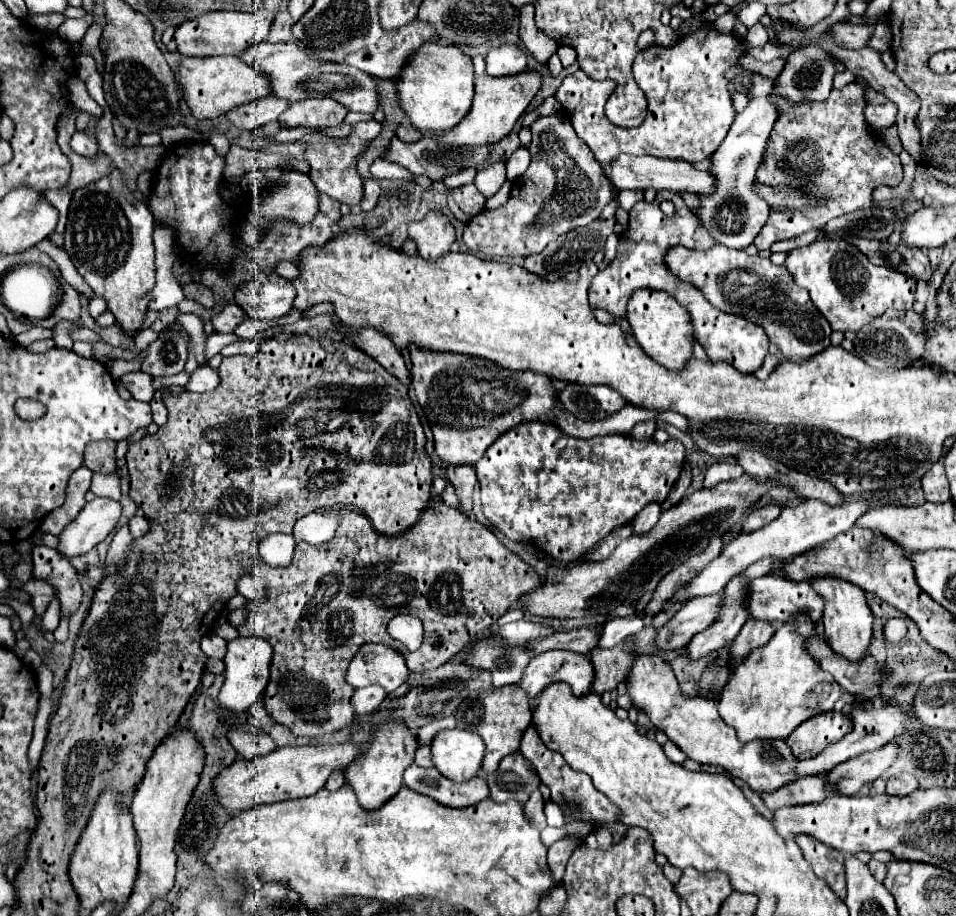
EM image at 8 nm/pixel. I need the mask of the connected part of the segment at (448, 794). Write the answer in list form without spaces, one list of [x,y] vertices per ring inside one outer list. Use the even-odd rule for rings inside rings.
[[[416,763],[404,771],[404,785],[446,807],[470,807],[488,797],[488,781],[484,777],[456,783],[440,775],[438,769],[426,769]]]

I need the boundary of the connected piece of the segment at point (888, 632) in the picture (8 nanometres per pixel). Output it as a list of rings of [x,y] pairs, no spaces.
[[[892,619],[884,627],[884,635],[890,639],[890,643],[898,643],[906,635],[906,625],[902,623],[902,619]]]

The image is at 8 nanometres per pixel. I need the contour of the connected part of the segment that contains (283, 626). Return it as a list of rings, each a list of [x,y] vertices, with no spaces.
[[[438,501],[434,507],[426,509],[422,513],[420,521],[412,529],[408,529],[408,533],[402,533],[400,537],[380,537],[380,533],[376,533],[376,529],[372,529],[372,523],[368,521],[368,517],[364,513],[356,511],[356,509],[340,507],[340,509],[330,509],[328,513],[338,515],[342,519],[340,525],[338,525],[338,529],[336,529],[334,539],[330,539],[330,541],[326,541],[322,545],[314,545],[314,547],[298,543],[296,545],[296,555],[294,555],[292,563],[286,569],[274,569],[274,567],[270,567],[266,563],[260,563],[256,569],[250,571],[250,575],[260,575],[260,577],[264,577],[270,583],[270,595],[268,595],[268,601],[262,603],[262,605],[256,605],[256,603],[248,601],[246,605],[248,605],[250,611],[248,611],[246,623],[238,627],[240,635],[246,635],[246,637],[248,635],[258,635],[258,637],[264,637],[270,645],[274,645],[274,659],[272,659],[272,669],[270,669],[270,683],[268,683],[268,689],[264,691],[264,705],[266,705],[268,715],[276,723],[282,723],[284,727],[288,727],[298,737],[318,737],[322,733],[344,729],[344,727],[348,727],[354,721],[354,709],[350,705],[350,697],[352,697],[354,689],[344,681],[344,673],[348,669],[348,663],[352,661],[352,657],[358,653],[358,649],[364,643],[384,643],[384,645],[392,645],[396,649],[396,641],[386,631],[386,625],[388,625],[388,621],[392,617],[396,617],[400,613],[410,613],[410,615],[416,615],[416,617],[422,619],[422,623],[424,623],[424,641],[422,641],[422,647],[418,651],[400,649],[400,653],[404,655],[406,665],[408,665],[408,669],[412,673],[424,673],[428,669],[436,669],[442,663],[450,661],[452,657],[456,657],[458,653],[462,653],[474,639],[478,639],[480,635],[484,635],[496,623],[496,619],[500,619],[516,603],[516,597],[520,597],[526,591],[544,587],[544,579],[540,579],[540,575],[528,563],[524,563],[518,555],[514,555],[510,549],[506,549],[486,525],[482,525],[476,519],[464,515],[460,509],[448,507],[442,501]]]

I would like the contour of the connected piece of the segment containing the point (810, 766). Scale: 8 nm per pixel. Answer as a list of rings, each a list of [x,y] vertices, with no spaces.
[[[886,707],[886,709],[870,709],[870,711],[852,711],[852,719],[854,719],[854,727],[848,735],[844,735],[838,743],[834,745],[828,745],[828,749],[824,749],[824,753],[812,757],[812,759],[804,759],[804,761],[798,761],[796,767],[794,767],[794,773],[798,779],[802,777],[816,777],[816,775],[824,775],[828,773],[830,769],[834,769],[836,765],[852,759],[852,757],[858,757],[866,751],[872,751],[872,749],[880,749],[884,747],[888,741],[892,741],[896,735],[902,733],[902,729],[906,729],[908,725],[908,717],[902,709],[896,709],[896,707]]]

